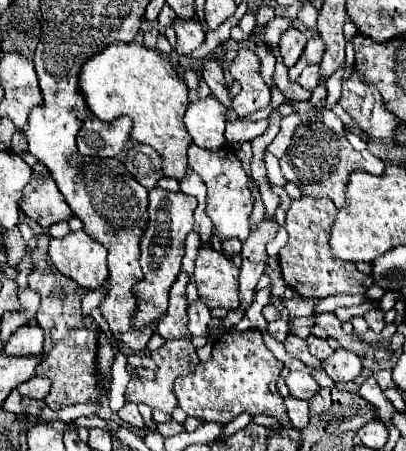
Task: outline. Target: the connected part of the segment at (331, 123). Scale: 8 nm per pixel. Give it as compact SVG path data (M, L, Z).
M323 108L320 112L321 122L329 127L338 137L345 137L341 119L332 111Z

